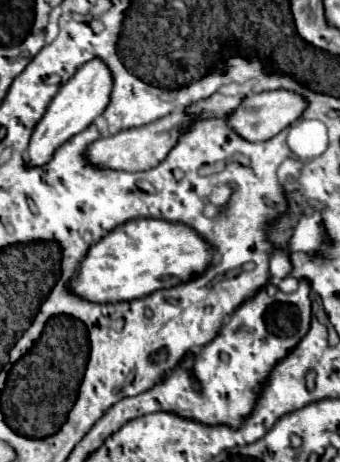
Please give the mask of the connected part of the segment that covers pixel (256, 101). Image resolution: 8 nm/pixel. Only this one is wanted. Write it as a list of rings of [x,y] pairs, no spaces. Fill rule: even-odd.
[[[292,91],[250,93],[242,99],[242,105],[238,109],[234,109],[234,113],[226,115],[226,123],[242,139],[246,139],[250,143],[258,143],[258,141],[268,141],[270,137],[276,137],[282,129],[286,129],[290,123],[294,123],[302,115],[304,109],[306,109],[306,101]]]

